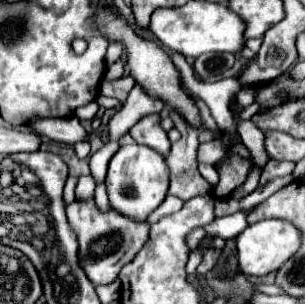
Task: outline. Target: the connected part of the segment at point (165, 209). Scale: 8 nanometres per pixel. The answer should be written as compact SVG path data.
M168 195L166 199L164 199L164 203L154 211L154 213L150 213L150 217L148 217L148 223L156 223L160 217L164 217L164 215L170 215L170 213L174 213L174 211L178 211L180 207L182 207L184 203L178 199L178 197L174 197L174 195Z

